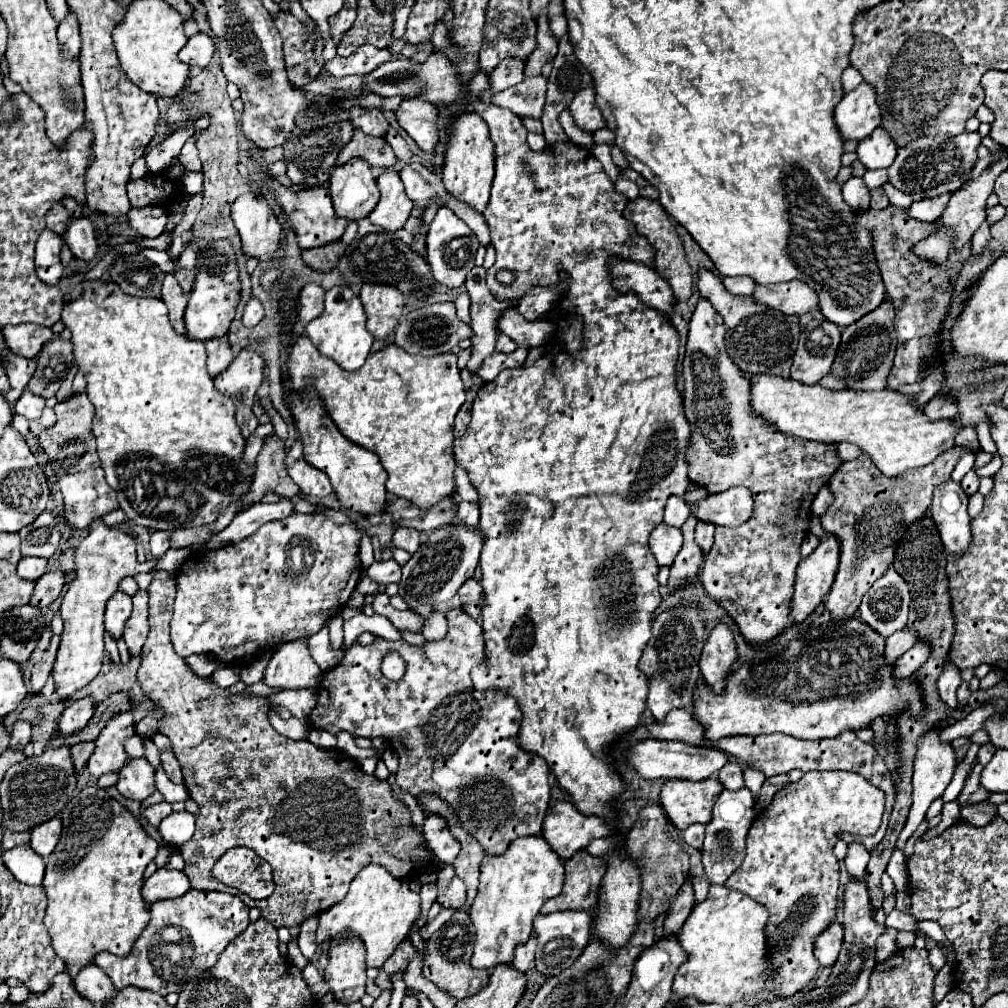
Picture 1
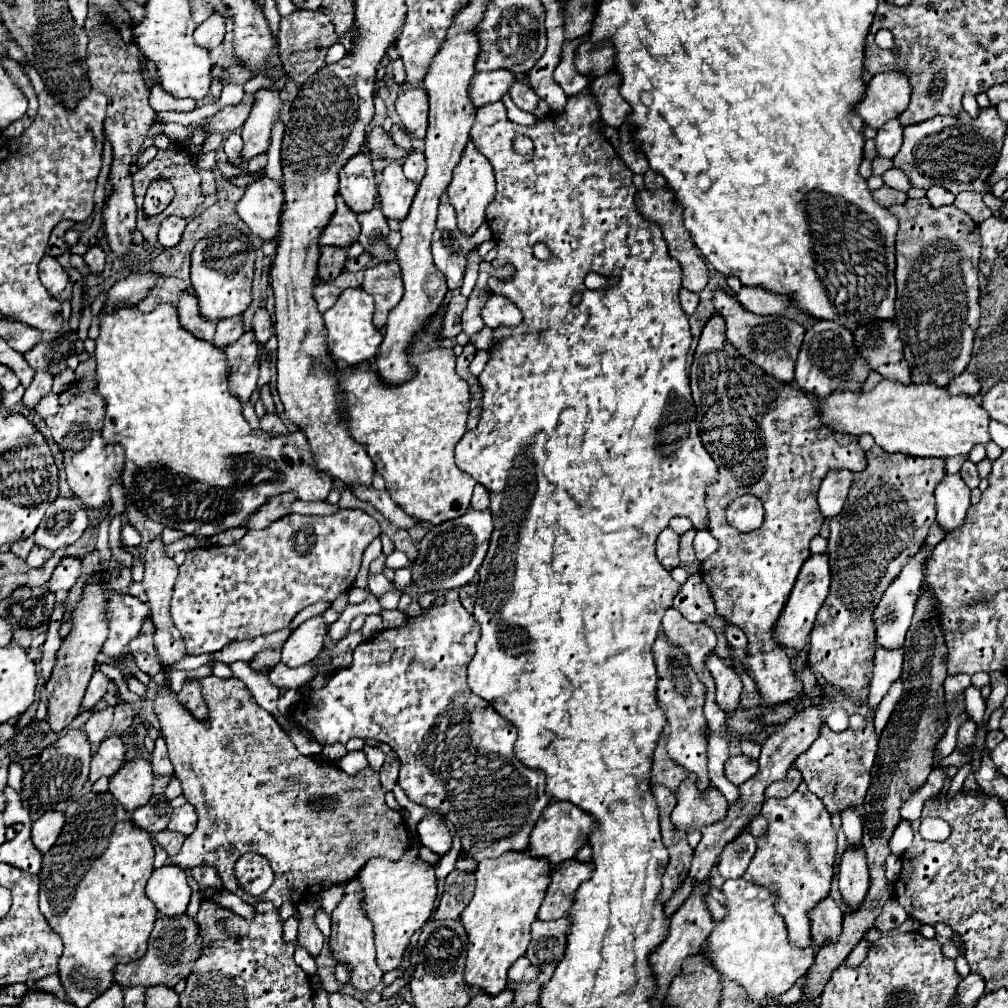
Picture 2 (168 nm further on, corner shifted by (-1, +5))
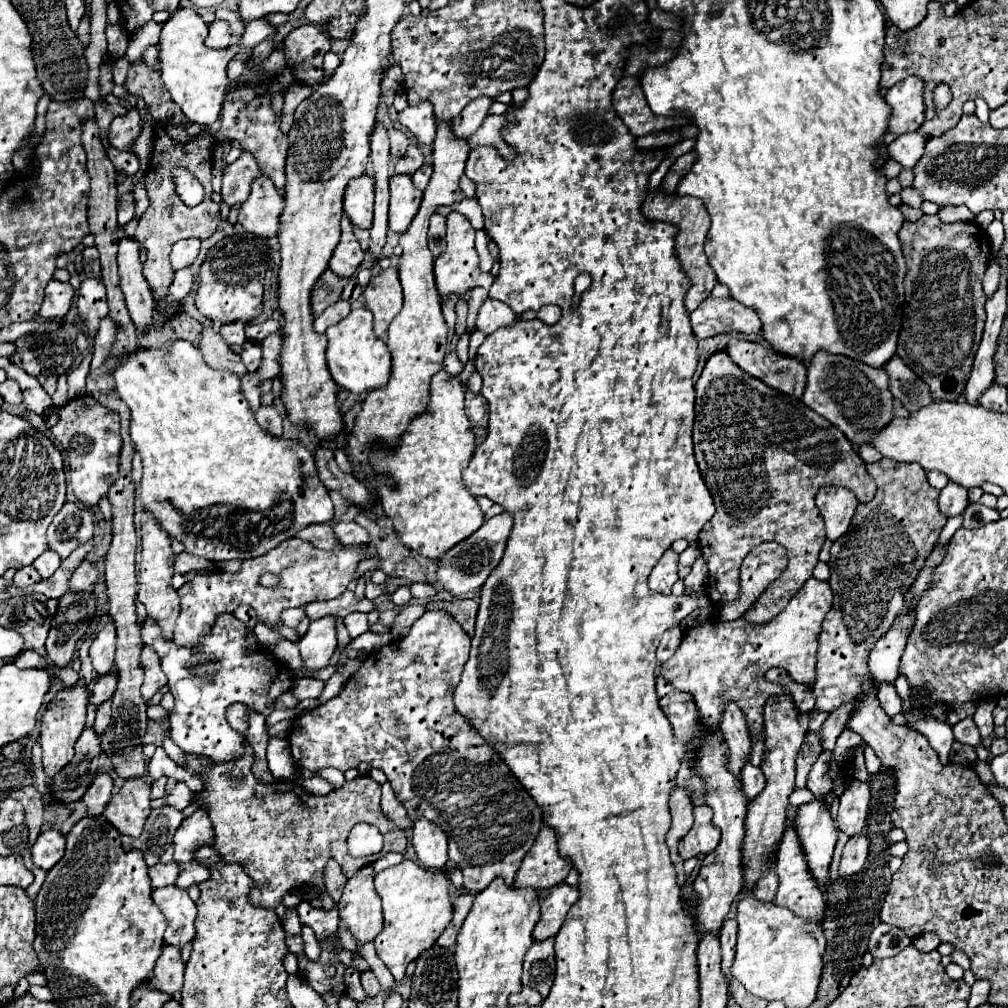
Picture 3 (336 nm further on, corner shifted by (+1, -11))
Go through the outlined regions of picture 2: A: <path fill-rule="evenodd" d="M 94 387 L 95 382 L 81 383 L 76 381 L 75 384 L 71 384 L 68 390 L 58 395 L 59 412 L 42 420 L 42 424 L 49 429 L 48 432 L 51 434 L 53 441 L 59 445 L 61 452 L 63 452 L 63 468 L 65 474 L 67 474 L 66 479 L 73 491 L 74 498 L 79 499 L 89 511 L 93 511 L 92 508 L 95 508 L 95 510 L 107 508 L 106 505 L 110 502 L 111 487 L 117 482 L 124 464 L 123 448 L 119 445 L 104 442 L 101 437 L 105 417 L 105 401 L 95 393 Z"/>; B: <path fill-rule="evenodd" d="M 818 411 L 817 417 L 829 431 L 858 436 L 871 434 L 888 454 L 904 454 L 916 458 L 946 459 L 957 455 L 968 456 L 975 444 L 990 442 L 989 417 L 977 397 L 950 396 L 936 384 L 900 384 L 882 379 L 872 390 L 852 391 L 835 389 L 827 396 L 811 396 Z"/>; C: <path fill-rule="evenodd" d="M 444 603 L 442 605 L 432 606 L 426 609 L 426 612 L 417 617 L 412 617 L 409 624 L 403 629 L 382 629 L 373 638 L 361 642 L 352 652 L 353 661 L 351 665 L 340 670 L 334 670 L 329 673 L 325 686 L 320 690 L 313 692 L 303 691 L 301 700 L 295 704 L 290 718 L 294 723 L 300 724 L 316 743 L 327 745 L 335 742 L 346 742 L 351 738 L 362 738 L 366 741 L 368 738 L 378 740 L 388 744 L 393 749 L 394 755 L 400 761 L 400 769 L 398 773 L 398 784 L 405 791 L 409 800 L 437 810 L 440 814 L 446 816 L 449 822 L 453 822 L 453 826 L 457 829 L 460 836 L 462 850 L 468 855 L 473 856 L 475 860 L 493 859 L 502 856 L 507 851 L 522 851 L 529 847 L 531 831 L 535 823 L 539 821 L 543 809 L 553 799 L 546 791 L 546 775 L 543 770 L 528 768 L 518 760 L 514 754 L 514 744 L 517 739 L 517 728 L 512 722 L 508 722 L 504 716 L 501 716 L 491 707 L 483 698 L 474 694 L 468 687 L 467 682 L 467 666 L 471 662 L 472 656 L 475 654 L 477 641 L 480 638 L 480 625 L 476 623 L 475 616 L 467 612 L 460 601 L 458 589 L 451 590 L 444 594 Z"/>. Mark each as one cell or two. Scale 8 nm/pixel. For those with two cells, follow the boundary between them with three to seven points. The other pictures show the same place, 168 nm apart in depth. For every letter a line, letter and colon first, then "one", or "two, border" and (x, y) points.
A: one
B: one
C: one

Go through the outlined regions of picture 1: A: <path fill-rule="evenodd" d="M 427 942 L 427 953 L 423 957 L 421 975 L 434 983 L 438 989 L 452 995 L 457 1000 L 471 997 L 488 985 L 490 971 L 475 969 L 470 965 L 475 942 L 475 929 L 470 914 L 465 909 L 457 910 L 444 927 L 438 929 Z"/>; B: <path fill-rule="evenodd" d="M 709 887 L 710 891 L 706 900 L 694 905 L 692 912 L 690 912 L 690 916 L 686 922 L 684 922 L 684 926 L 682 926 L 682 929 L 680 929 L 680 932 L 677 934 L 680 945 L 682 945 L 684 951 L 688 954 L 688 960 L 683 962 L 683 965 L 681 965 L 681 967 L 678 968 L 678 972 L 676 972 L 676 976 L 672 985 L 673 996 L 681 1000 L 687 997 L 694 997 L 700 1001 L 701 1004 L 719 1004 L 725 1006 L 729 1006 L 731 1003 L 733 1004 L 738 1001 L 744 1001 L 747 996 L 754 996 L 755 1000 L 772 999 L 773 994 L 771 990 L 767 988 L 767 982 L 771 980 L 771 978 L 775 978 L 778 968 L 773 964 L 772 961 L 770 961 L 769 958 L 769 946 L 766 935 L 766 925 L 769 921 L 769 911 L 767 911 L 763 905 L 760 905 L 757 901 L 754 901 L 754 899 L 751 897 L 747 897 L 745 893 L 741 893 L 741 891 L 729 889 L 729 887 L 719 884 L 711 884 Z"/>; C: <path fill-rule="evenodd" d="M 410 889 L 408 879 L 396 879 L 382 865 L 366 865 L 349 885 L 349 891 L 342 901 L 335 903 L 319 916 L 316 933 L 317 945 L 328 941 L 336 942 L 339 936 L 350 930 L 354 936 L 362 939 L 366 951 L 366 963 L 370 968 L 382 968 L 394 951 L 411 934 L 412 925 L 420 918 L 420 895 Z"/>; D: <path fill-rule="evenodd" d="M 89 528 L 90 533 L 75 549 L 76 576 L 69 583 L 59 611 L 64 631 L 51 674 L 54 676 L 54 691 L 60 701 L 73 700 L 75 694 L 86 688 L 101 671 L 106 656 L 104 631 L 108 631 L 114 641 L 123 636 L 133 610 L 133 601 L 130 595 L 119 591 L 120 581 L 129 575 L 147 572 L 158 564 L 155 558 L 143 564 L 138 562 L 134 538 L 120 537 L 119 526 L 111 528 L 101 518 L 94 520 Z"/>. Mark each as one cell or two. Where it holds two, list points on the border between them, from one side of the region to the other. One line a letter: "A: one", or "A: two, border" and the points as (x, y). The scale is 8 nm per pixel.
A: one
B: one
C: one
D: two, border (118, 591), (105, 604), (105, 629)

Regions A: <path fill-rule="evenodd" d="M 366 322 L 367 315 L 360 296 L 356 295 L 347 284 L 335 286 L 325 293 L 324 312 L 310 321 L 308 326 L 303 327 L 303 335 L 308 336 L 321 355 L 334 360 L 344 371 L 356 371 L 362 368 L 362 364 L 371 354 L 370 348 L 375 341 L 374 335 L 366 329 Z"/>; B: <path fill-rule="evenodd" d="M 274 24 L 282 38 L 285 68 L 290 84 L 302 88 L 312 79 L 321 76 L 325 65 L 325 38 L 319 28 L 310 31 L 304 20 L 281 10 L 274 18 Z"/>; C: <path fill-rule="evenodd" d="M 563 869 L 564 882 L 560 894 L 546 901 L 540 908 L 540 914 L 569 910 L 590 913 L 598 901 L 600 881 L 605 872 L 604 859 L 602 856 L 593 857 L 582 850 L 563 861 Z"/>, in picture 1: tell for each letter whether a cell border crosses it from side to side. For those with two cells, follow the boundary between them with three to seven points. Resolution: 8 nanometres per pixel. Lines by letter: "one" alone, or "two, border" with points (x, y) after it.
A: one
B: one
C: one

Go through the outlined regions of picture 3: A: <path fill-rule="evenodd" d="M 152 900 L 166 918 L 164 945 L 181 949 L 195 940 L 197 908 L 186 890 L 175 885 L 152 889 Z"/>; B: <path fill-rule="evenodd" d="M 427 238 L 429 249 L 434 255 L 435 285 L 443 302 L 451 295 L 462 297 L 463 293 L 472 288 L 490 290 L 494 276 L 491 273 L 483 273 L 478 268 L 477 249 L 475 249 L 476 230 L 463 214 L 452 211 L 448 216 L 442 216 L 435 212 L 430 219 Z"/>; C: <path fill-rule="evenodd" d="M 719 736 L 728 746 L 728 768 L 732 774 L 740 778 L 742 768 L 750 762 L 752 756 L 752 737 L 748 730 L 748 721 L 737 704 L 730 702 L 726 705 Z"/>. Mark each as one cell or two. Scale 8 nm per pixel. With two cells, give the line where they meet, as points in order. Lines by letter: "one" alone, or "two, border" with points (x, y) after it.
A: one
B: two, border (447, 216), (444, 238), (445, 246), (434, 257)
C: one

